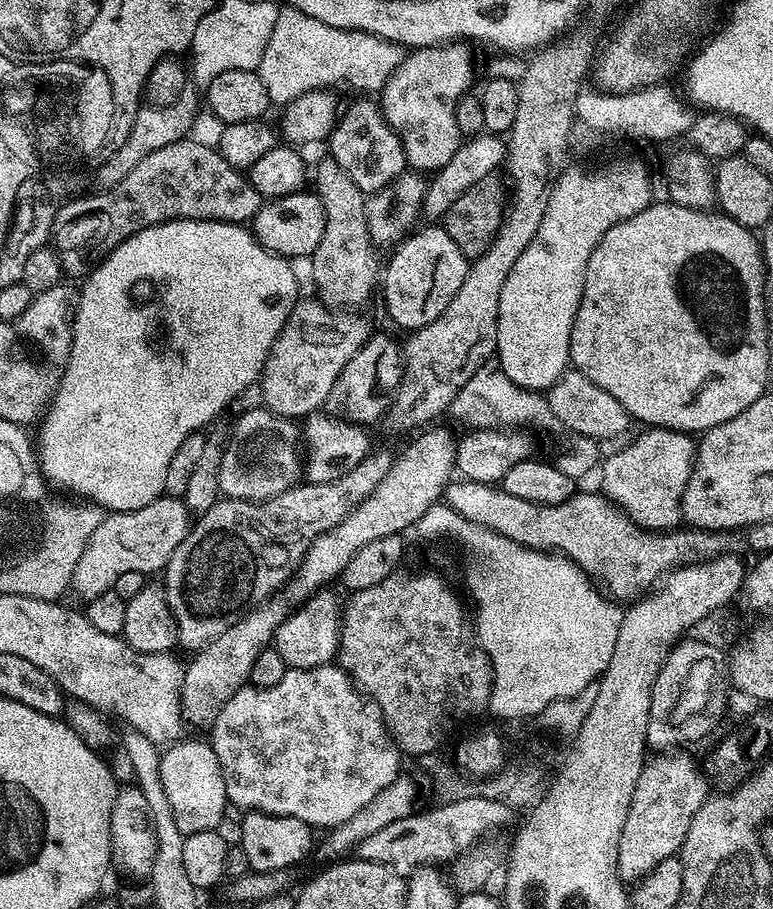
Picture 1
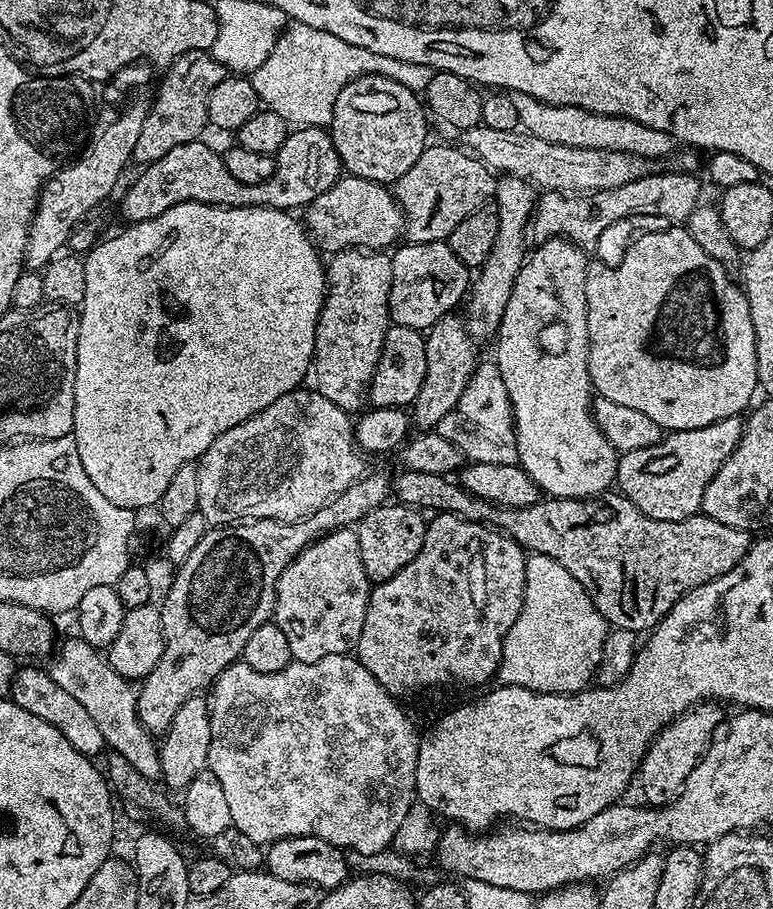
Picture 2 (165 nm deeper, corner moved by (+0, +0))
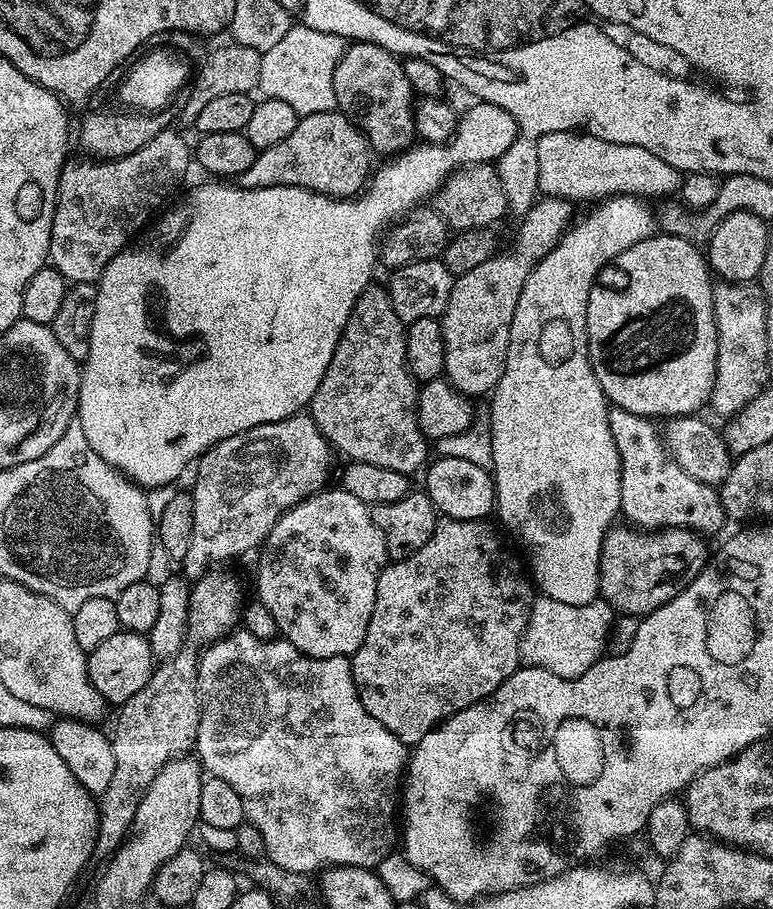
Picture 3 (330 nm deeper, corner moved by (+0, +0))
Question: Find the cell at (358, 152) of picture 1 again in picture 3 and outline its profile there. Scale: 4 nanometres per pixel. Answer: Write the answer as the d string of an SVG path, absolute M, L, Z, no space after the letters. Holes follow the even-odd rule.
M370 42L347 45L334 70L334 98L336 108L364 131L373 153L391 158L412 147L417 139L412 121L414 93L406 82L406 70L401 57Z

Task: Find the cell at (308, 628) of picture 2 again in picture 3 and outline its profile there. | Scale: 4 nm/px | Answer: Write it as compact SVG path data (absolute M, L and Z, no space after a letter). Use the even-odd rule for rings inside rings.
M332 487L307 496L279 516L259 549L260 565L256 568L255 595L270 610L279 635L314 658L351 657L362 646L370 614L374 614L380 571L389 563L386 542L382 530L374 526L371 507L343 488Z

